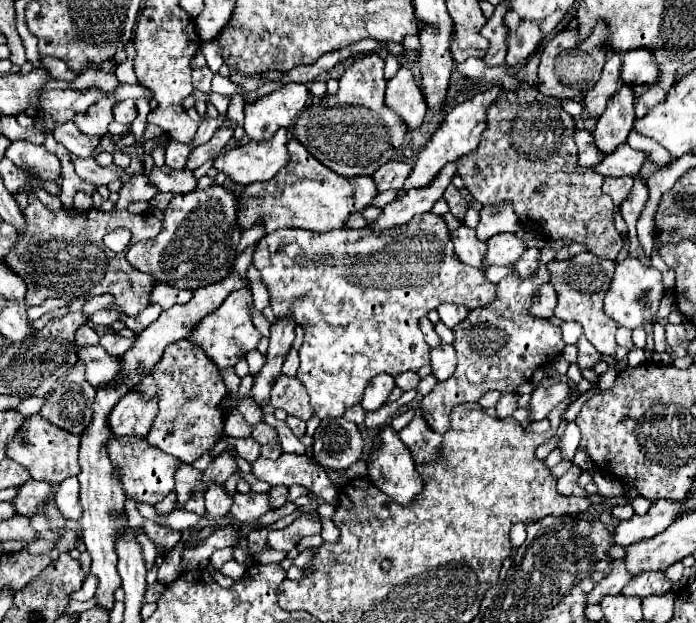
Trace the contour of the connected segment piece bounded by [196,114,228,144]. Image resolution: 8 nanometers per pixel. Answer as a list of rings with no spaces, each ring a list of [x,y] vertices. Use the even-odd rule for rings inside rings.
[[[218,114],[218,118],[210,118],[210,116],[206,116],[206,118],[202,120],[202,124],[198,126],[198,132],[196,132],[196,144],[204,144],[204,142],[208,142],[210,136],[220,128],[220,124],[224,124],[226,118],[228,118],[226,114]]]

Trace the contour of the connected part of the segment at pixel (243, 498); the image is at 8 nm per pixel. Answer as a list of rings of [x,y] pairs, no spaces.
[[[236,492],[234,494],[234,504],[230,508],[230,512],[234,514],[234,518],[238,522],[246,522],[250,524],[252,520],[268,514],[272,508],[270,508],[270,496],[268,492],[264,494],[242,494],[242,492]]]

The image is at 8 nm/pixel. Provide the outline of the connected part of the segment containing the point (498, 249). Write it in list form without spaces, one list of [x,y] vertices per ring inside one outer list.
[[[500,234],[492,236],[492,240],[486,242],[488,254],[486,254],[486,264],[496,264],[496,266],[508,266],[520,260],[520,256],[528,250],[524,240],[520,240],[516,234]]]

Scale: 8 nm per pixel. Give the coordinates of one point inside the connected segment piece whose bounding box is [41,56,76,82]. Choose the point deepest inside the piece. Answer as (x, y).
(58, 68)

